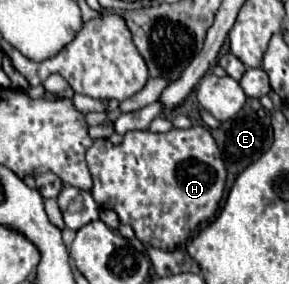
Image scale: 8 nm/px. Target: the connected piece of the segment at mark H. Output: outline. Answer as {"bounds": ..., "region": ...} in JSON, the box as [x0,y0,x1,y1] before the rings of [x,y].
{"bounds":[87,124,225,250],"region":[[[195,124],[187,130],[169,130],[165,134],[155,134],[149,130],[133,130],[123,136],[121,144],[111,144],[101,138],[95,140],[87,150],[87,166],[93,176],[91,196],[103,210],[113,210],[123,224],[129,224],[135,232],[135,238],[147,246],[161,250],[175,250],[179,244],[187,242],[201,222],[209,220],[223,196],[225,188],[225,166],[219,154],[219,148],[209,134],[209,130],[201,124]]]}

